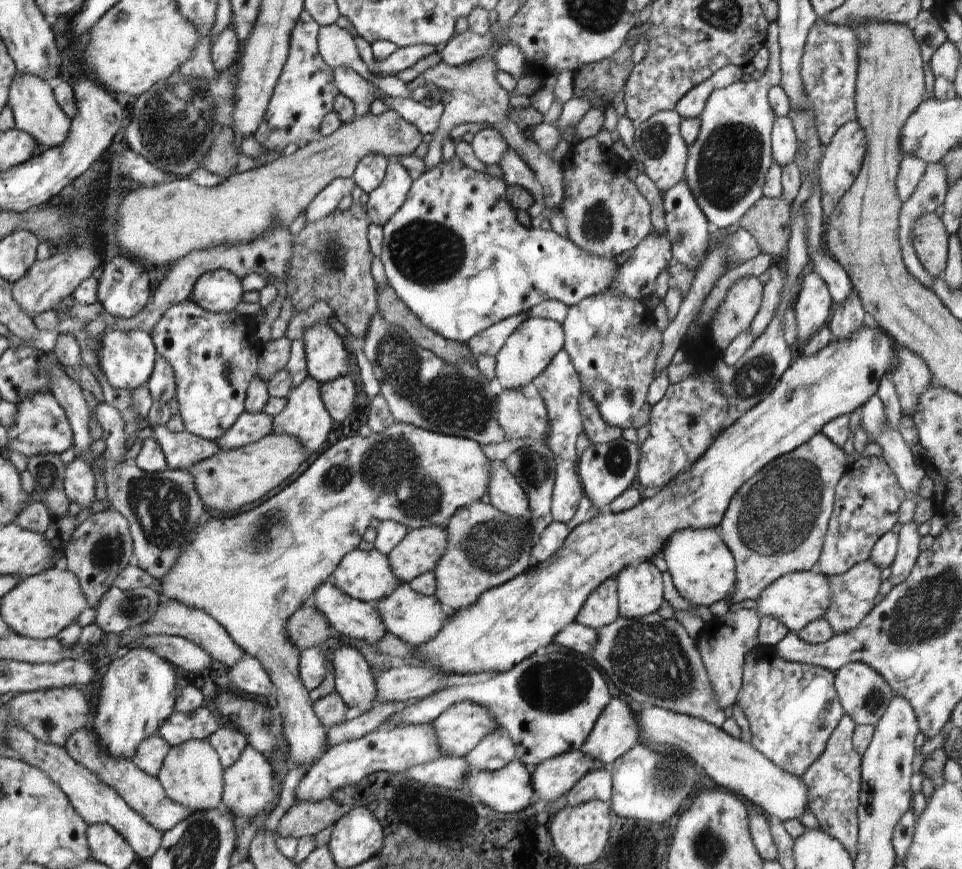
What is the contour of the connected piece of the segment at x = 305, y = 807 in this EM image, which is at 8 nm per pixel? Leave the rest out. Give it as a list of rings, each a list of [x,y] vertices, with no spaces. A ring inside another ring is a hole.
[[[332,796],[320,802],[296,800],[281,817],[276,834],[282,838],[295,839],[306,835],[316,836],[341,817],[338,815],[339,806]]]

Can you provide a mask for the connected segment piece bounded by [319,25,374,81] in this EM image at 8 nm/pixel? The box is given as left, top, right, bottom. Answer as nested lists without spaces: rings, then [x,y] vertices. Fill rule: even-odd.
[[[327,25],[319,31],[319,52],[333,69],[348,66],[362,78],[371,81],[374,75],[368,71],[366,63],[360,59],[358,48],[350,32],[337,25]]]

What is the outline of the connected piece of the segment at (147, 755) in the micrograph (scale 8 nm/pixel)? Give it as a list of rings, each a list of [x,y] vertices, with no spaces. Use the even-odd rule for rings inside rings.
[[[152,735],[139,744],[138,751],[131,760],[150,776],[158,777],[171,747],[160,735]]]

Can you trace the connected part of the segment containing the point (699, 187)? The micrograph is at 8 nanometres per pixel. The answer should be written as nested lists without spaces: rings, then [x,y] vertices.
[[[776,22],[768,26],[765,46],[769,51],[769,67],[759,80],[734,82],[727,88],[717,89],[708,98],[702,115],[699,117],[701,128],[696,141],[689,146],[684,171],[684,181],[688,183],[692,196],[702,209],[710,224],[720,230],[737,225],[739,218],[763,195],[763,186],[768,169],[774,163],[771,151],[771,132],[775,115],[768,101],[768,90],[781,83],[779,64],[779,29]]]

